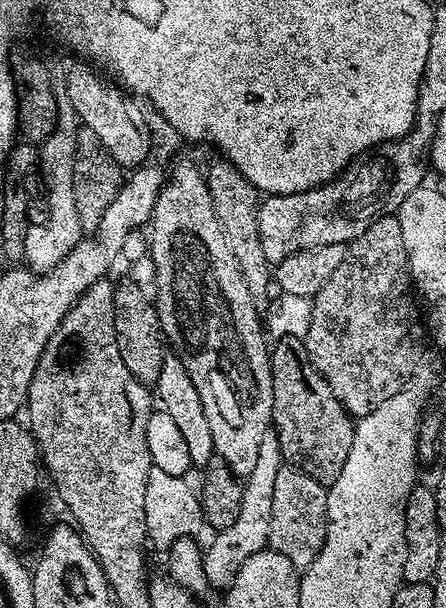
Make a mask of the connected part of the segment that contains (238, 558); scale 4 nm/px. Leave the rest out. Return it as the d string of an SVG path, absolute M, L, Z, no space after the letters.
M269 428L262 440L262 452L258 452L258 461L254 466L254 472L249 474L243 483L244 495L242 496L242 509L238 512L238 520L234 520L234 524L230 524L230 528L219 531L215 535L216 539L213 540L212 547L208 550L208 555L205 558L203 555L202 558L203 577L205 574L212 582L220 582L224 577L227 579L229 575L239 570L240 565L250 556L254 556L257 552L268 546L268 537L270 536L270 508L274 508L274 480L278 476L281 465L280 438L275 429Z

